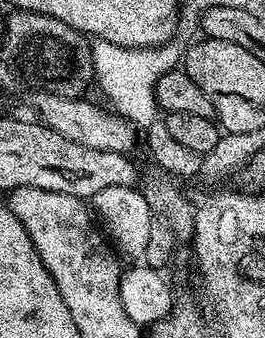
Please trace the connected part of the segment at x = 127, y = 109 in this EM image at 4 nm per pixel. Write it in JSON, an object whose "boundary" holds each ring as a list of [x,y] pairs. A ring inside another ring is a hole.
{"boundary":[[[99,40],[91,43],[92,72],[95,85],[108,97],[107,105],[137,128],[147,128],[158,118],[156,85],[166,72],[177,69],[182,62],[182,46],[171,40],[162,46],[130,48]]]}

